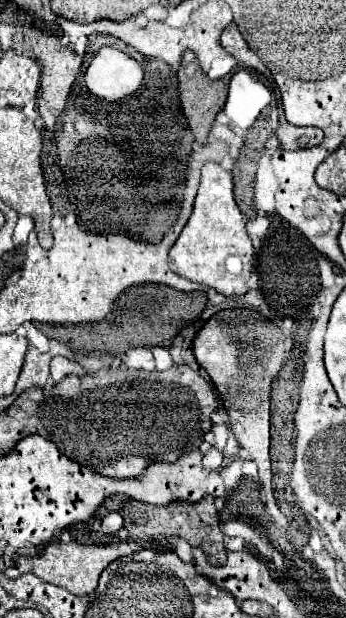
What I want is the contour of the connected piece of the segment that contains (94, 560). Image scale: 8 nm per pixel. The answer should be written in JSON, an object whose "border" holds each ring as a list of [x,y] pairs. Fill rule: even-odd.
{"border":[[[53,541],[45,547],[45,553],[41,557],[31,557],[25,561],[29,565],[29,571],[35,573],[37,577],[41,577],[43,581],[63,587],[73,595],[87,595],[97,589],[97,579],[99,579],[101,571],[117,557],[123,557],[129,553],[133,553],[133,549],[129,547],[127,541],[109,543],[109,545],[81,545],[77,541],[71,541],[71,543]]]}

